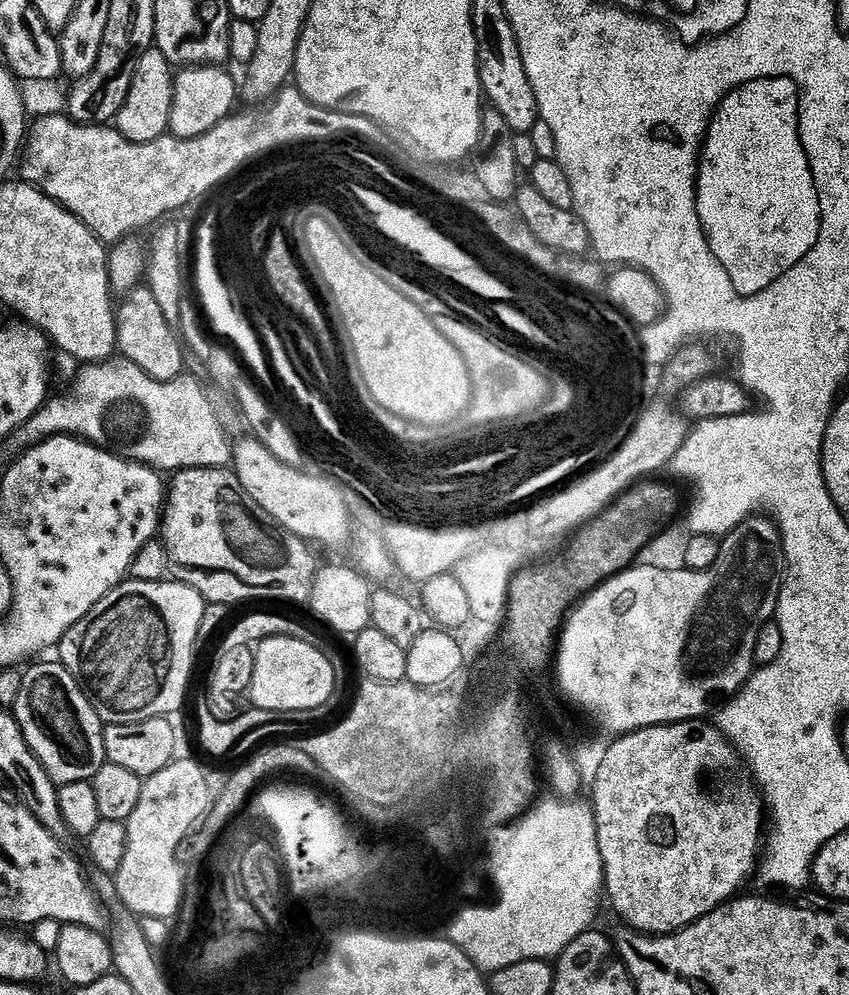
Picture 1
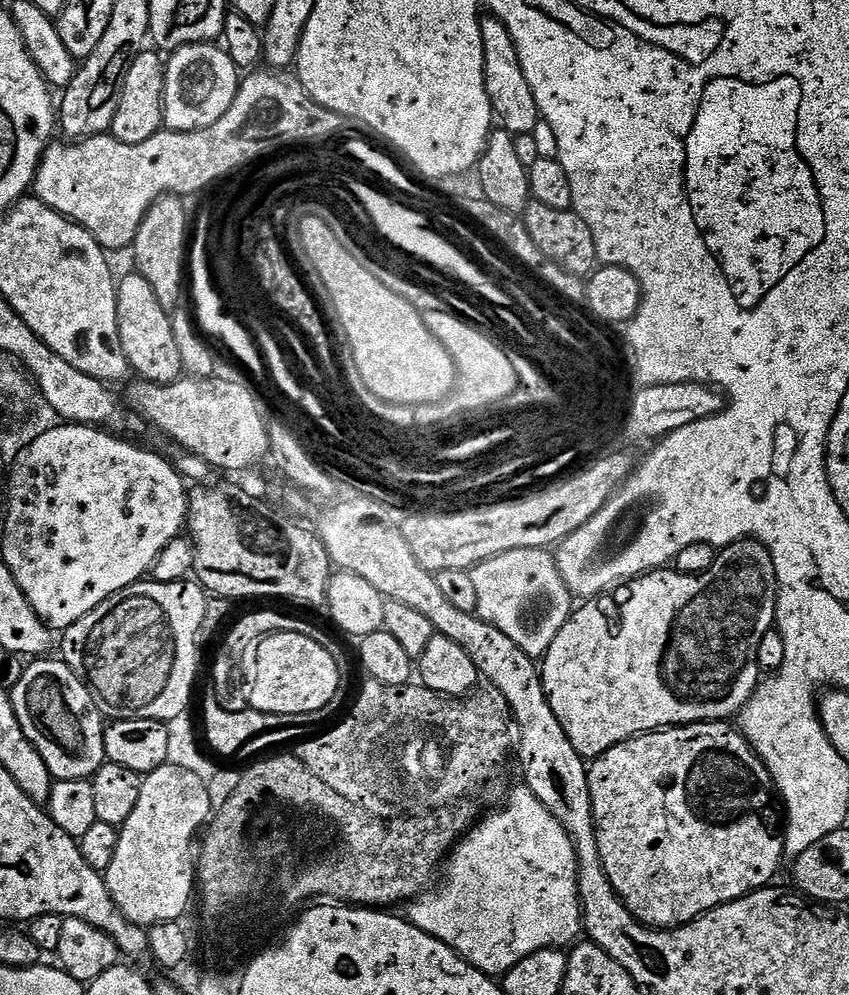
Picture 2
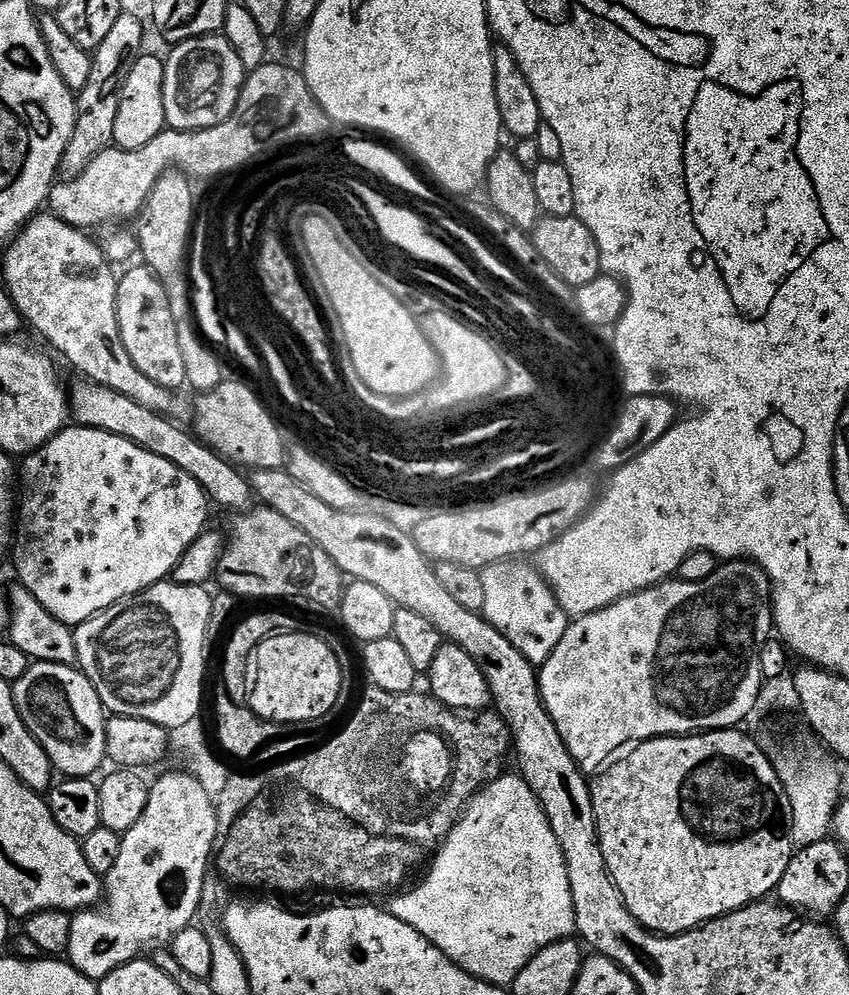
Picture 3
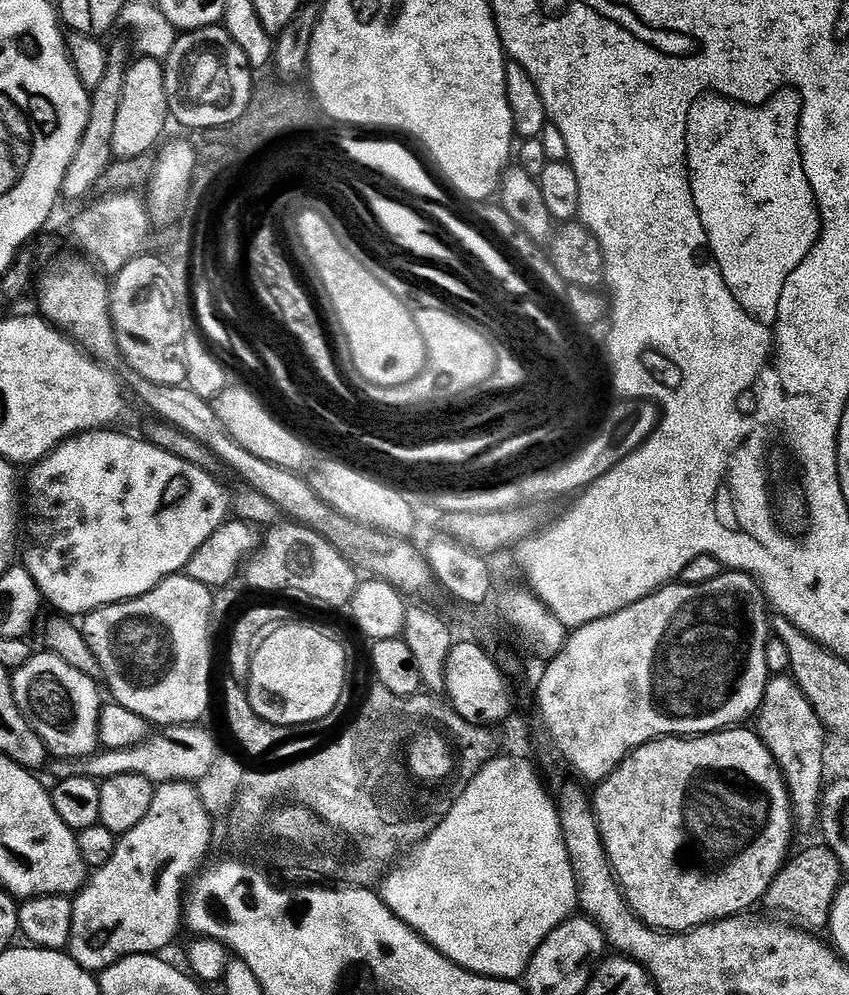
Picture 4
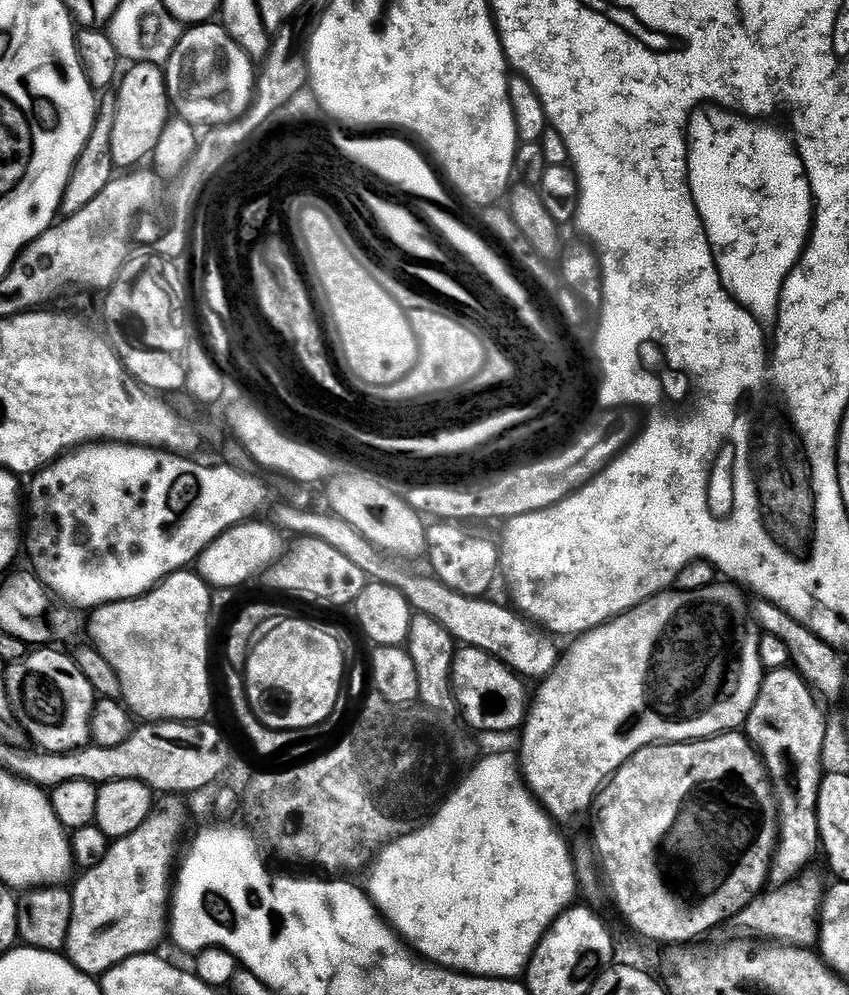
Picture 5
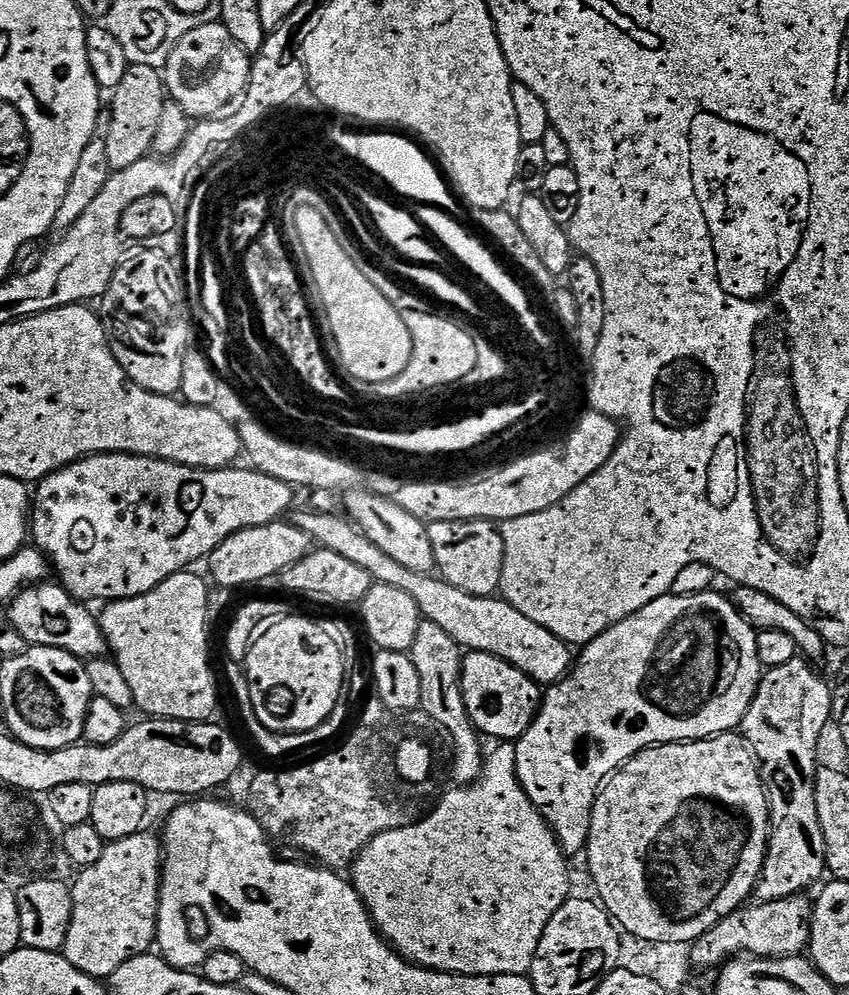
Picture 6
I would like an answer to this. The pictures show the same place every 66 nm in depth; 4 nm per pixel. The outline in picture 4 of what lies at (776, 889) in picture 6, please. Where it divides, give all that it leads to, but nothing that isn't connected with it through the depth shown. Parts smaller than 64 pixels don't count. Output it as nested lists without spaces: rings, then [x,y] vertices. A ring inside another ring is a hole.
[[[776,674],[769,679],[764,701],[760,703],[760,710],[754,717],[754,728],[780,767],[789,793],[793,797],[819,797],[826,780],[823,774],[826,729],[791,675]]]

